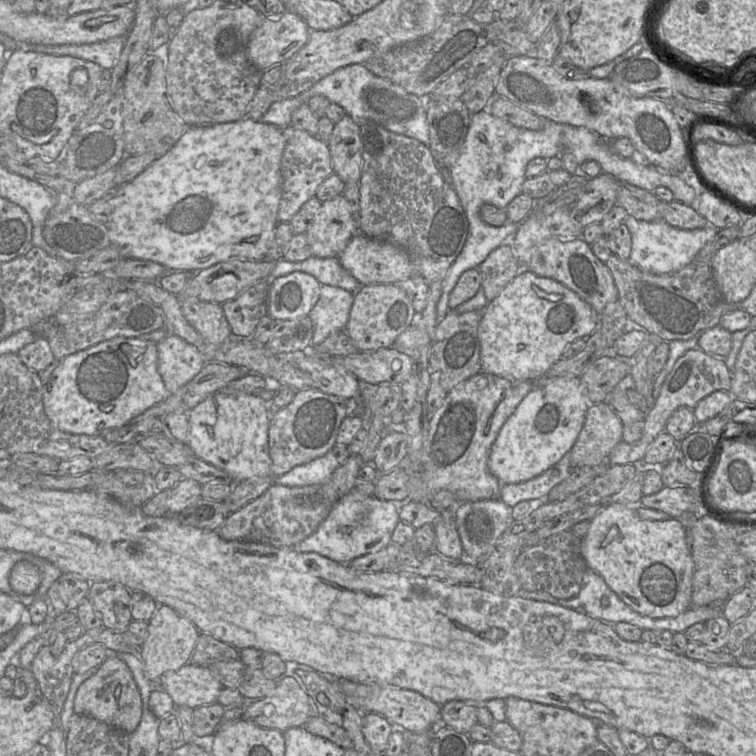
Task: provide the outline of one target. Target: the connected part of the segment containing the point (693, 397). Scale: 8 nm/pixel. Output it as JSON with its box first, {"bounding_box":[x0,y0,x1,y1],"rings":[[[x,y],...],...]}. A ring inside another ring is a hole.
{"bounding_box":[607,346,731,466],"rings":[[[696,346],[686,351],[674,364],[665,378],[653,408],[646,414],[642,437],[631,444],[620,441],[609,453],[607,461],[611,466],[632,464],[644,458],[646,451],[655,438],[665,430],[668,418],[680,407],[694,409],[697,403],[714,391],[730,391],[731,372],[724,360],[708,355]]]}

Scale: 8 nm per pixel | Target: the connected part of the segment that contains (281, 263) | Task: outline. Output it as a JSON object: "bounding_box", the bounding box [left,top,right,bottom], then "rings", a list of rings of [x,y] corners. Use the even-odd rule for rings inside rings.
{"bounding_box":[269,256,360,293],"rings":[[[311,256],[299,262],[291,262],[280,259],[274,263],[269,281],[291,272],[301,271],[314,276],[320,284],[330,285],[355,293],[360,283],[345,270],[338,257],[320,258]]]}

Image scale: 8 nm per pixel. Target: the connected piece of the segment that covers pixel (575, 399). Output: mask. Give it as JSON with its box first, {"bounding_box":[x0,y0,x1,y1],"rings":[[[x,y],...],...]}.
{"bounding_box":[489,377,591,484],"rings":[[[580,377],[536,379],[533,389],[523,398],[515,411],[502,426],[494,441],[489,455],[489,470],[505,484],[520,483],[535,478],[571,450],[583,428],[586,412],[591,406],[586,394],[586,387]]]}

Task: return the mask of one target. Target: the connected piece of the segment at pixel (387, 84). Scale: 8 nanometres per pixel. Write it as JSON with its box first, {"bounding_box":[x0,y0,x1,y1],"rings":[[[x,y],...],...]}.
{"bounding_box":[261,64,429,147],"rings":[[[351,64],[339,68],[305,92],[292,98],[274,101],[262,116],[261,121],[279,128],[289,126],[292,113],[317,95],[324,96],[330,102],[340,105],[357,124],[361,120],[371,120],[391,132],[417,139],[429,147],[427,99],[407,92],[402,86],[386,78],[376,76],[363,64]]]}

